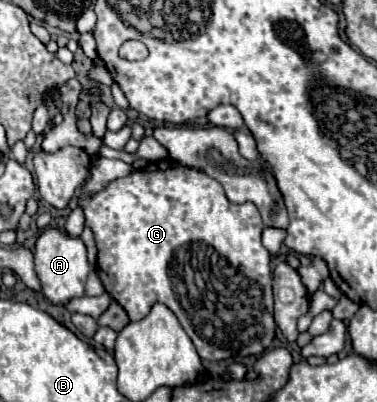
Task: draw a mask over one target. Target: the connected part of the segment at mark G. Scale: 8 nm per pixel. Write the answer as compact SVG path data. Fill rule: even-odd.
M162 159L162 161L152 161L148 163L144 169L136 169L126 177L114 179L110 181L102 191L94 193L94 195L80 195L78 205L84 211L84 225L92 229L94 239L96 239L96 247L98 247L98 259L96 259L96 273L106 289L106 293L118 301L130 321L140 321L150 313L150 307L154 303L164 303L180 321L180 325L184 327L184 331L188 333L188 337L192 339L198 355L202 359L208 361L224 361L224 359L244 359L248 355L262 355L266 349L272 347L272 339L274 339L274 317L272 317L272 267L270 267L270 253L266 251L266 247L262 245L262 219L260 213L256 209L254 203L244 203L244 205L234 205L226 199L222 185L208 177L204 171L200 169L192 169L192 167L184 167L180 163L176 163L174 159Z

